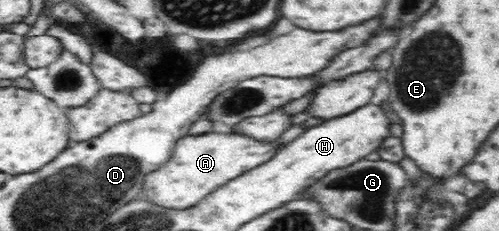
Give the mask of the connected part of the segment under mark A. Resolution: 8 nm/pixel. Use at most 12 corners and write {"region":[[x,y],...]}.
{"region":[[234,133],[182,137],[142,198],[190,211],[268,162],[274,144]]}

